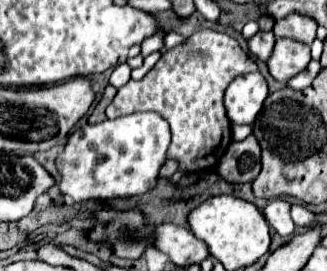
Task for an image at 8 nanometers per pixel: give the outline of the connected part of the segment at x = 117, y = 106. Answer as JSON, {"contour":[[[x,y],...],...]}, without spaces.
{"contour":[[[200,29],[186,43],[162,53],[160,61],[140,81],[128,81],[118,89],[106,107],[108,119],[136,111],[160,113],[172,129],[168,159],[176,159],[180,171],[204,171],[216,167],[230,143],[230,123],[224,109],[224,91],[228,83],[242,75],[258,71],[256,63],[240,49],[238,41],[214,29]]]}

